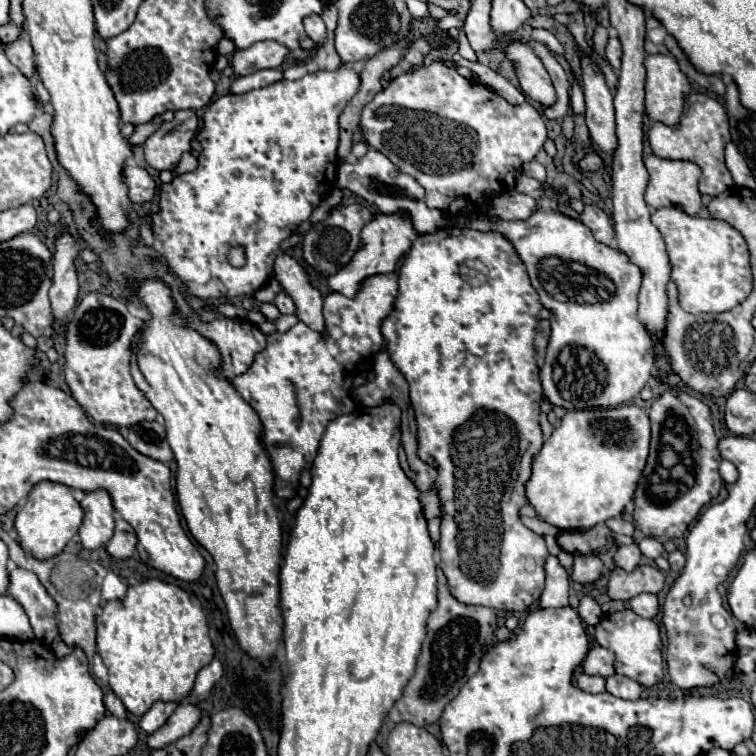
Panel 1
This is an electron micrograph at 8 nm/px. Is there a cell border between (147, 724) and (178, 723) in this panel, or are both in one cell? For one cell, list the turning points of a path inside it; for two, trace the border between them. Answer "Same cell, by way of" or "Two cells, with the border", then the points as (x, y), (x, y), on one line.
Two cells, with the border (149, 735), (154, 734), (167, 722), (171, 714), (177, 709), (178, 703)

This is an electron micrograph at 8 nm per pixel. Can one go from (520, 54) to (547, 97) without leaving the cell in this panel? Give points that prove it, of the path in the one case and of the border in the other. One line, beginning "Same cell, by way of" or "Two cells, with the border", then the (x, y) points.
Same cell, by way of (530, 74)

